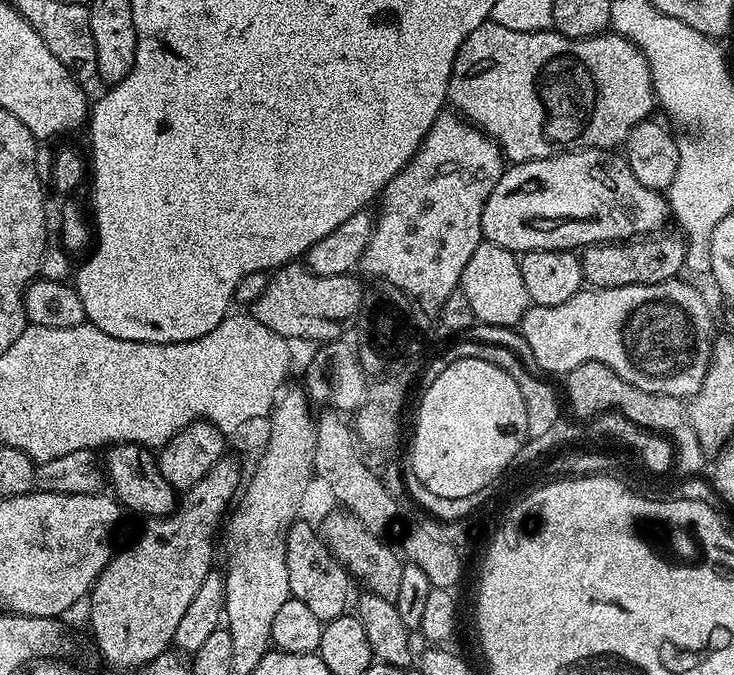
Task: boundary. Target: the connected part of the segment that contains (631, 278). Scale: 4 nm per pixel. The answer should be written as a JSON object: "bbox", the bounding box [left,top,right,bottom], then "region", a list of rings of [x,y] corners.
{"bbox":[579,230,688,288],"region":[[[661,230],[622,240],[615,244],[590,244],[579,253],[584,284],[593,288],[642,286],[675,280],[685,271],[684,259],[688,245],[679,231]]]}

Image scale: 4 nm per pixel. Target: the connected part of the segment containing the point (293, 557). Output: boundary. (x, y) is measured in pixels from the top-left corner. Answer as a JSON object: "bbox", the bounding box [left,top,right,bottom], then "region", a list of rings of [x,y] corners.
{"bbox":[286,518,350,622],"region":[[[297,518],[292,523],[286,538],[286,570],[290,574],[291,599],[304,603],[321,622],[327,622],[349,611],[350,577],[325,544],[321,529],[304,519]]]}

